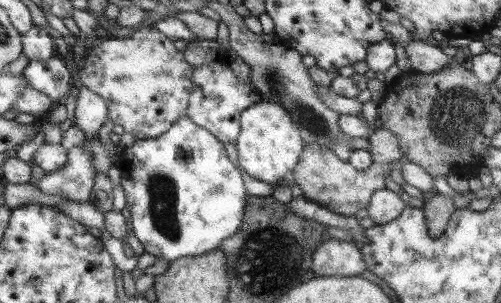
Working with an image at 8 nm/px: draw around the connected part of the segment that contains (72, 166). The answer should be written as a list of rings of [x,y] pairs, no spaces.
[[[80,146],[66,151],[66,165],[63,169],[45,173],[32,185],[47,196],[60,196],[70,201],[87,201],[95,180],[95,169],[91,155]]]

